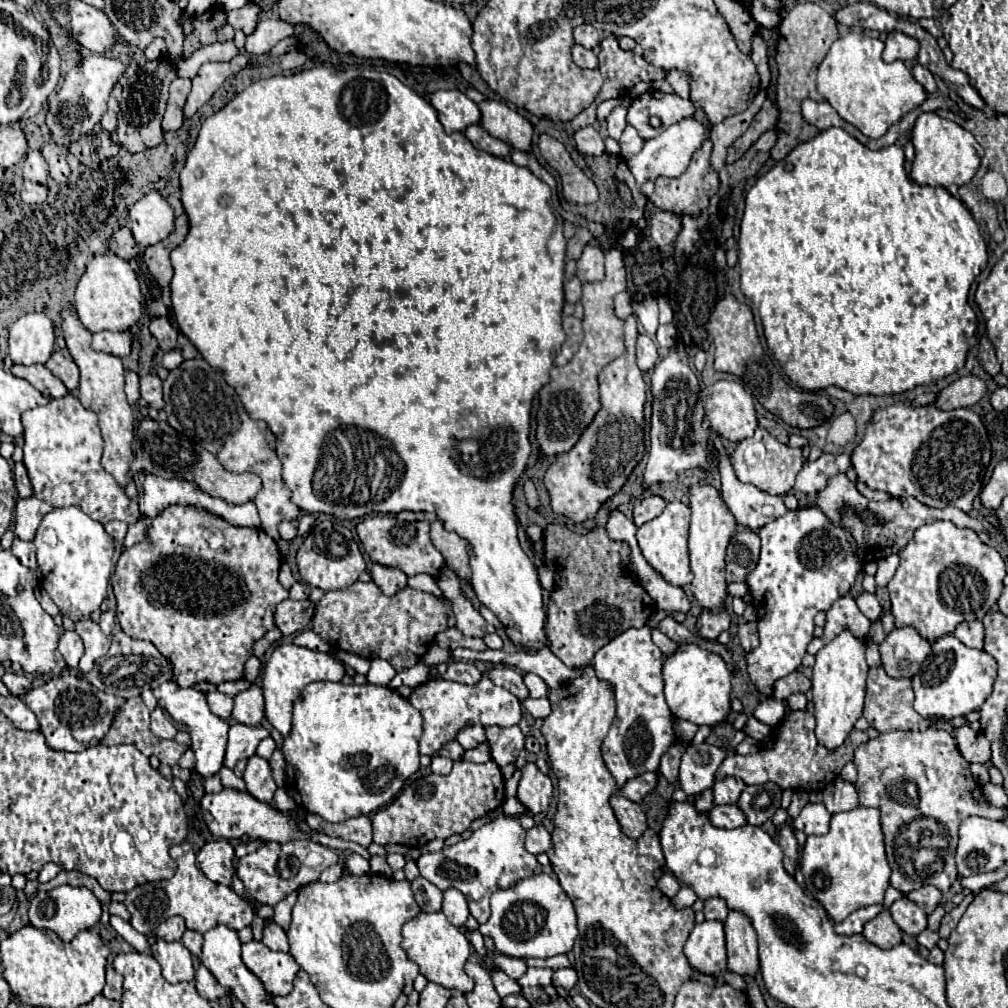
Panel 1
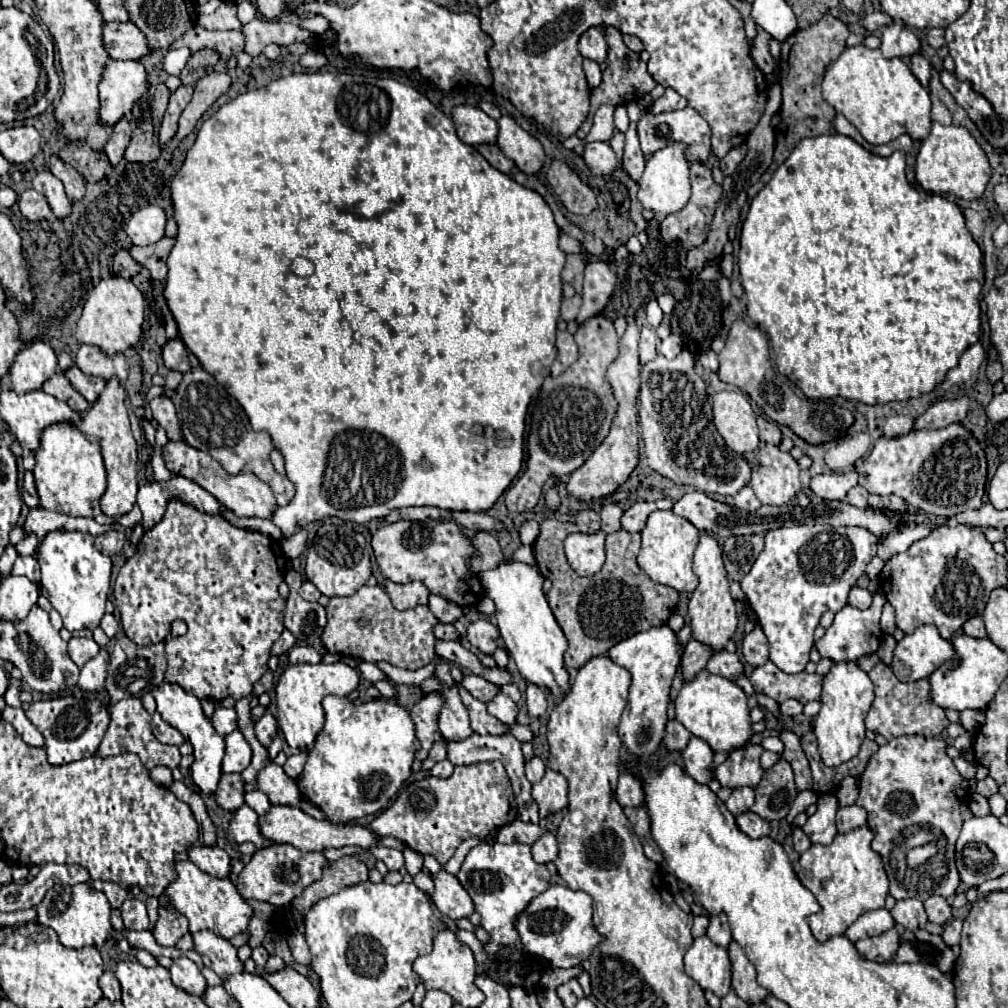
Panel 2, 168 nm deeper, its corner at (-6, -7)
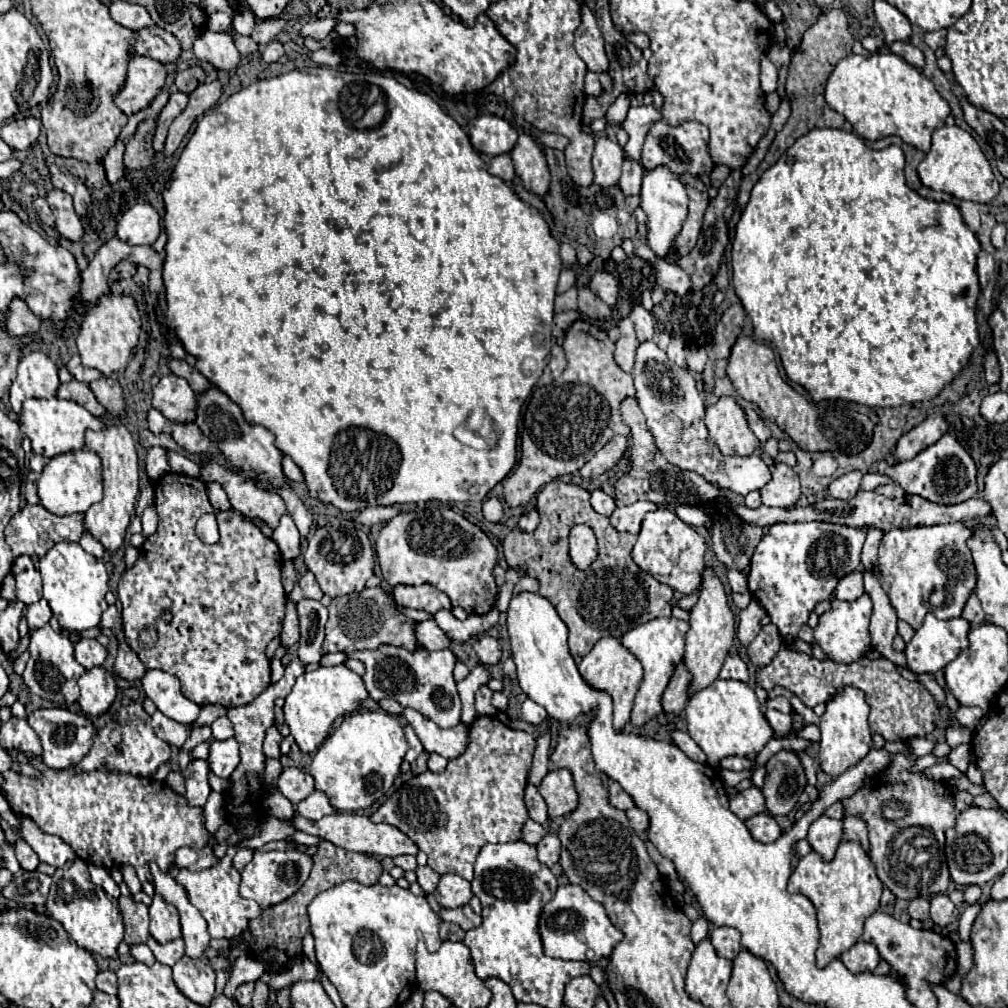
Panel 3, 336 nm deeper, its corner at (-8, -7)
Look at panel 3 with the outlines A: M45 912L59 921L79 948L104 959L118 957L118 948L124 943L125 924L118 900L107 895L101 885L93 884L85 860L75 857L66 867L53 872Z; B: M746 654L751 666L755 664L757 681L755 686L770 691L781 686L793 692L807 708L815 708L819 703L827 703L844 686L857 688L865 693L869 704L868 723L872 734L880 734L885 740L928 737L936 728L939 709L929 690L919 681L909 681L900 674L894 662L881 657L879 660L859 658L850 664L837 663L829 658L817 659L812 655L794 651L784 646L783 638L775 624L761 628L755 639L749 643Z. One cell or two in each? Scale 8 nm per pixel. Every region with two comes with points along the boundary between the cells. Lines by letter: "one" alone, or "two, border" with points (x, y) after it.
A: one
B: two, border (783, 644), (769, 663), (756, 670)

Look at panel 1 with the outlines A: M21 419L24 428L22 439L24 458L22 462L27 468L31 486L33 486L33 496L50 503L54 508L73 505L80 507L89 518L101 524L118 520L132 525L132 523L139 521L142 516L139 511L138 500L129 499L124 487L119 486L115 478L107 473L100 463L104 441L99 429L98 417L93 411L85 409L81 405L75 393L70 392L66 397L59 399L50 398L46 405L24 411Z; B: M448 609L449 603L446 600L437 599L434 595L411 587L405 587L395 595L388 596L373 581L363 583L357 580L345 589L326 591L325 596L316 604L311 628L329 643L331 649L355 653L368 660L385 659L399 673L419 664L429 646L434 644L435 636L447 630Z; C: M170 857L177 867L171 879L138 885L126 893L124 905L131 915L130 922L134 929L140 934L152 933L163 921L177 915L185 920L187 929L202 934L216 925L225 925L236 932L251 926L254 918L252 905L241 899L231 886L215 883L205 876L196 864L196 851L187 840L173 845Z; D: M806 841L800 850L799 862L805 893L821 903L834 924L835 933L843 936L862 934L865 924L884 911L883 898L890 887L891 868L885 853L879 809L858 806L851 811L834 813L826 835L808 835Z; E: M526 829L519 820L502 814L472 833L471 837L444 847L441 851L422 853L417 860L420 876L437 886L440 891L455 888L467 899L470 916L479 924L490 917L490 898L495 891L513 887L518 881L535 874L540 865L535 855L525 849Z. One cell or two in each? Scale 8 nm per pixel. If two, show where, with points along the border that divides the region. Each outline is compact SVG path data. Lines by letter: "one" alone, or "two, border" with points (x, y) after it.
A: one
B: one
C: one
D: two, border (881, 904), (877, 903), (857, 908), (843, 920), (834, 924)
E: one

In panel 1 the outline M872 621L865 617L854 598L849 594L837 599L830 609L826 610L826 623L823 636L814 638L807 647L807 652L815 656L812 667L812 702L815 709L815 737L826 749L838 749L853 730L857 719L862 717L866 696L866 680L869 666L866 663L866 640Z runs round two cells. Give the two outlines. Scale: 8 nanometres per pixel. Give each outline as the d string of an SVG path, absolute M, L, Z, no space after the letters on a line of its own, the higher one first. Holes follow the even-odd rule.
M847 594L837 599L833 606L826 610L826 623L822 627L823 636L812 639L807 647L807 652L817 654L825 644L846 630L850 630L853 632L853 636L866 643L871 625L872 621L859 611L854 598Z
M850 630L842 631L815 654L812 667L812 702L815 709L815 737L826 749L838 749L853 730L857 719L862 717L866 696L866 680L869 666L865 659L866 644L853 636Z

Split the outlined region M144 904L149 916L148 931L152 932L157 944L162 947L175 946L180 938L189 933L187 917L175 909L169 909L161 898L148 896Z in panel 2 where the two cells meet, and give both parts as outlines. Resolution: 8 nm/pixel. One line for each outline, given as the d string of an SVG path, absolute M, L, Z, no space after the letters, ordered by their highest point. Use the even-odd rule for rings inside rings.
M148 896L144 898L144 904L146 904L146 908L148 911L149 916L149 927L148 931L153 932L155 929L155 925L157 924L158 920L158 909L161 905L162 901L159 897Z
M161 903L158 913L159 918L152 932L154 939L162 947L176 947L180 938L189 933L187 917L169 909L165 903Z

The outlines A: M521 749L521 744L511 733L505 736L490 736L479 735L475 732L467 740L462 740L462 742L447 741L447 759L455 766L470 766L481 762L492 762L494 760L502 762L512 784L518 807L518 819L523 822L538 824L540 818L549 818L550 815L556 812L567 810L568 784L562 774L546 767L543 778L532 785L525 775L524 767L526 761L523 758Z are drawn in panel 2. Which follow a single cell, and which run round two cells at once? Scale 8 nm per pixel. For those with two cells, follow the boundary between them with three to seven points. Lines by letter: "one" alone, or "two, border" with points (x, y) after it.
A: two, border (532, 785), (531, 797), (537, 805), (537, 812), (540, 817)

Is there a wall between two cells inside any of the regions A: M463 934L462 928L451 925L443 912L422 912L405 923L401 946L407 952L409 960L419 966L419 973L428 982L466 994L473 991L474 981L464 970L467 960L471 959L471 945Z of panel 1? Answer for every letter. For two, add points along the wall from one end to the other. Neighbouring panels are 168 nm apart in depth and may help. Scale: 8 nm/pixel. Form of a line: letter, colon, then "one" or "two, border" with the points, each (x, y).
A: one

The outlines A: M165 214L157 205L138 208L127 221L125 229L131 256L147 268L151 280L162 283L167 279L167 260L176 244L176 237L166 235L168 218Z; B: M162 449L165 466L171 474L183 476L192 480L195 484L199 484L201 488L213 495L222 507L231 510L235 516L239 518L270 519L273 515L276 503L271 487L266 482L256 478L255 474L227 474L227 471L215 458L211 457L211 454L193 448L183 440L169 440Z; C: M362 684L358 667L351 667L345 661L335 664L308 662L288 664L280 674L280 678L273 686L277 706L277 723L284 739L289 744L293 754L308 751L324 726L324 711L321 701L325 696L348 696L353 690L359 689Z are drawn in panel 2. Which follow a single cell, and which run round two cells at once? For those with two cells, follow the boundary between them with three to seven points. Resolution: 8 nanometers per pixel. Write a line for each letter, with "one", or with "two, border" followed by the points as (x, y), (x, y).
A: two, border (165, 234), (157, 241), (147, 245), (129, 244)
B: one
C: one

